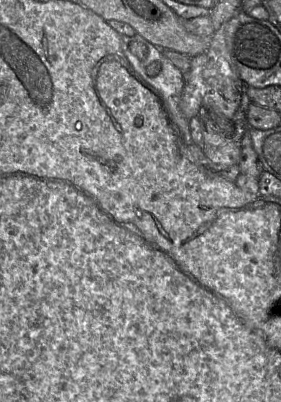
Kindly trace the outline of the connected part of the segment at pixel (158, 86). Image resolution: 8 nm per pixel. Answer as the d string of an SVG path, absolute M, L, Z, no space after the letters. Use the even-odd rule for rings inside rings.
M136 33L133 36L121 35L121 49L132 70L148 84L162 100L169 119L178 127L186 146L192 144L189 120L180 109L180 98L184 89L184 74L174 66L155 45ZM133 42L142 43L146 47L145 58L136 57L129 46ZM151 63L160 64L160 72L150 76L145 68Z

